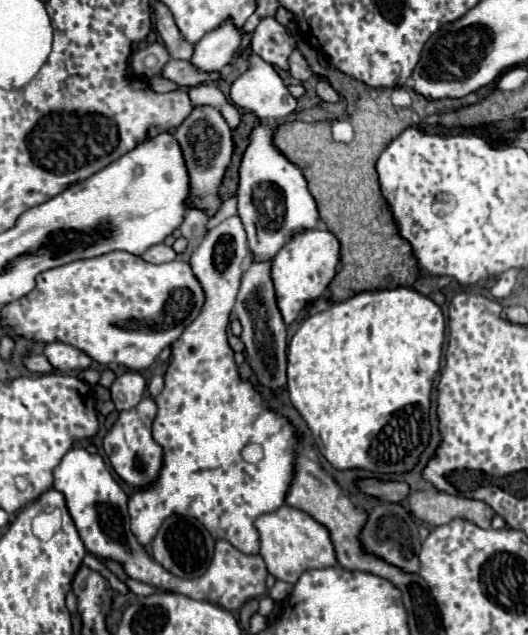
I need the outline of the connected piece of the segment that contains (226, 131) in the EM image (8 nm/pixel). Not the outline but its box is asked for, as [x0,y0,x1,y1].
[175,107,233,217]

